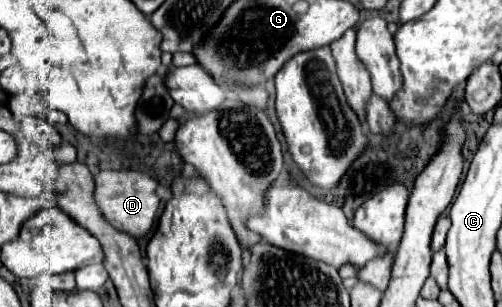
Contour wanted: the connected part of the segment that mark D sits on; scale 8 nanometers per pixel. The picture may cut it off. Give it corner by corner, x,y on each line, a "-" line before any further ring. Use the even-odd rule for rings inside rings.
103,170
95,176
95,200
103,216
119,230
141,238
153,228
153,220
159,210
159,196
157,196
157,182
135,170

